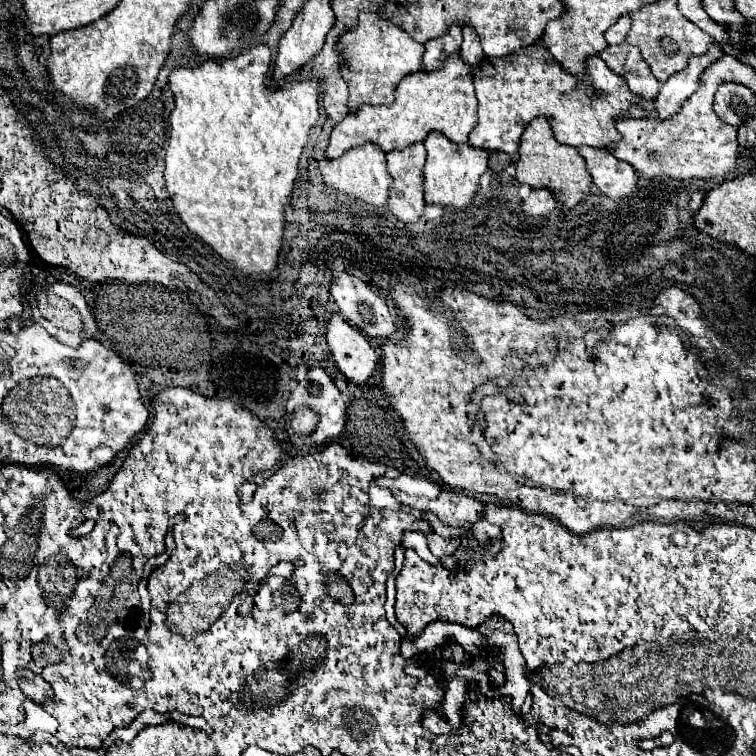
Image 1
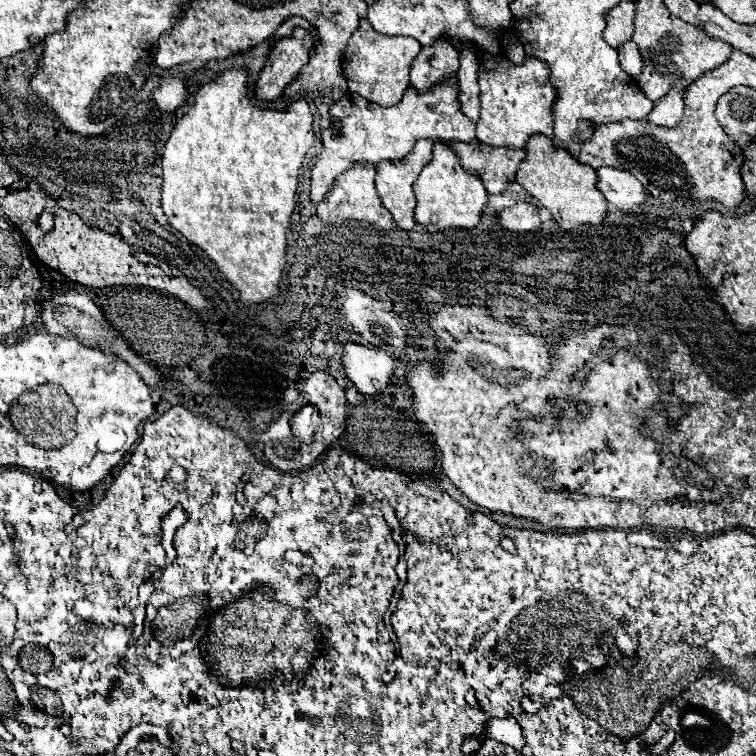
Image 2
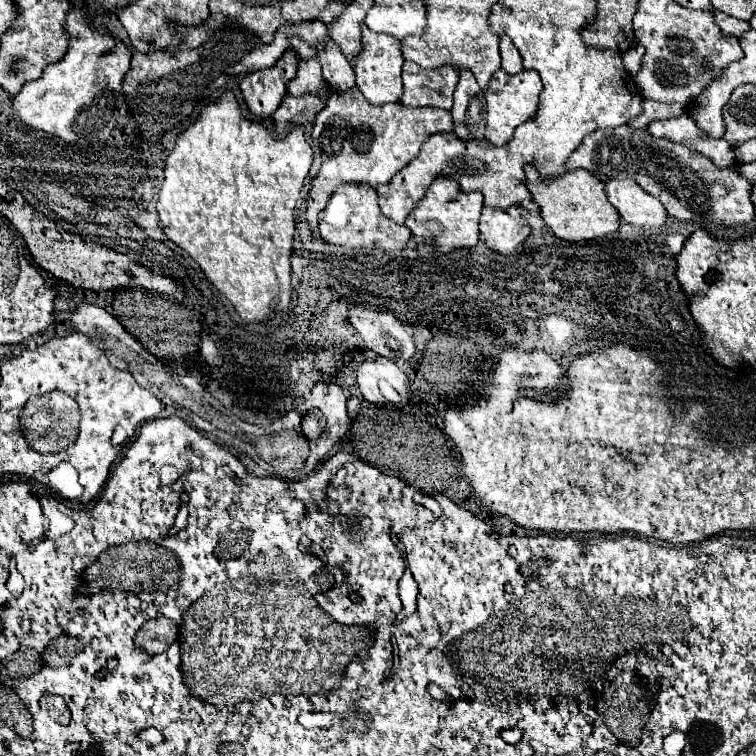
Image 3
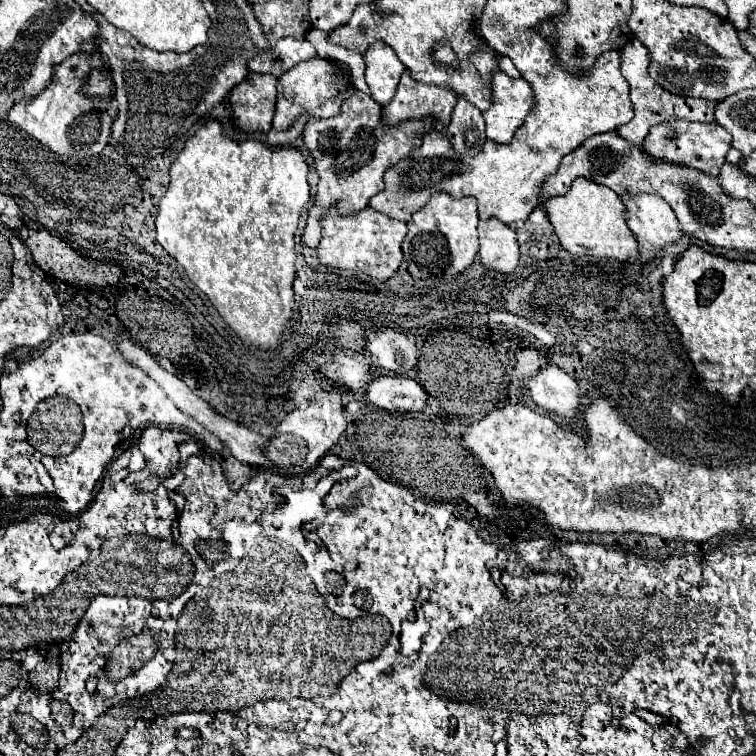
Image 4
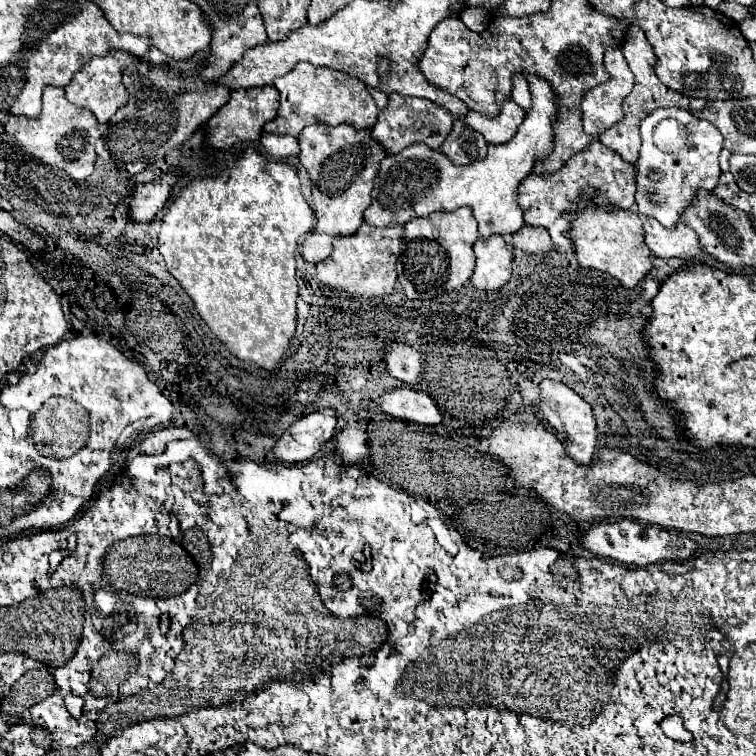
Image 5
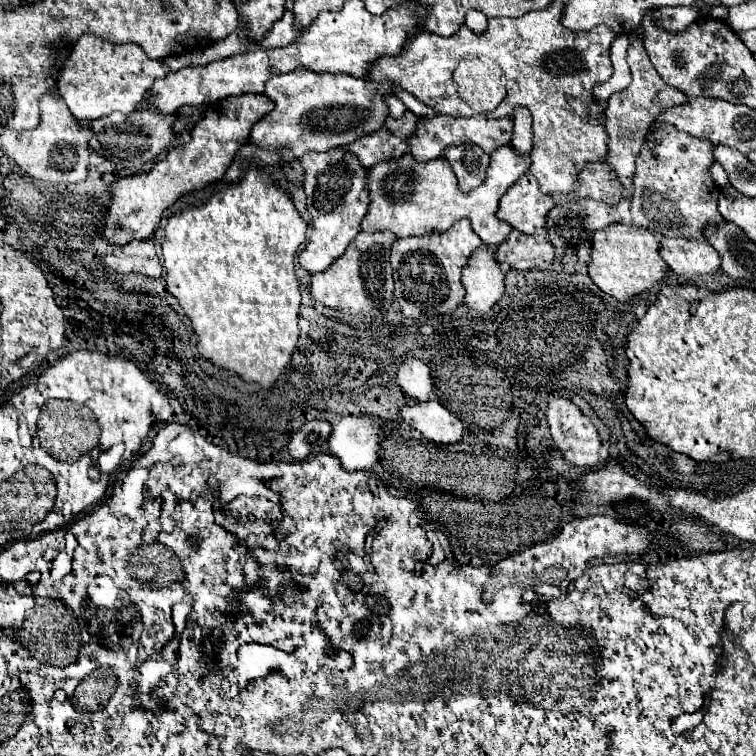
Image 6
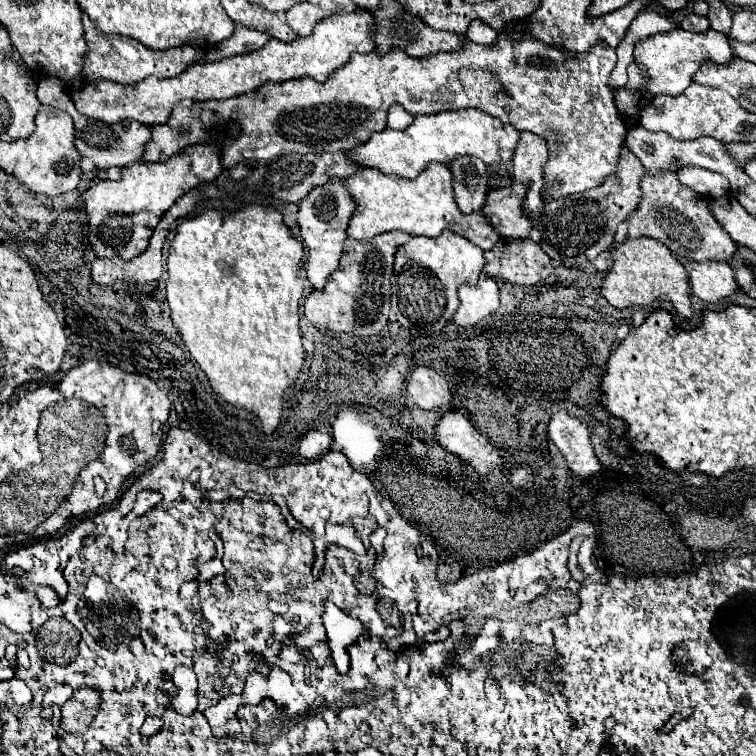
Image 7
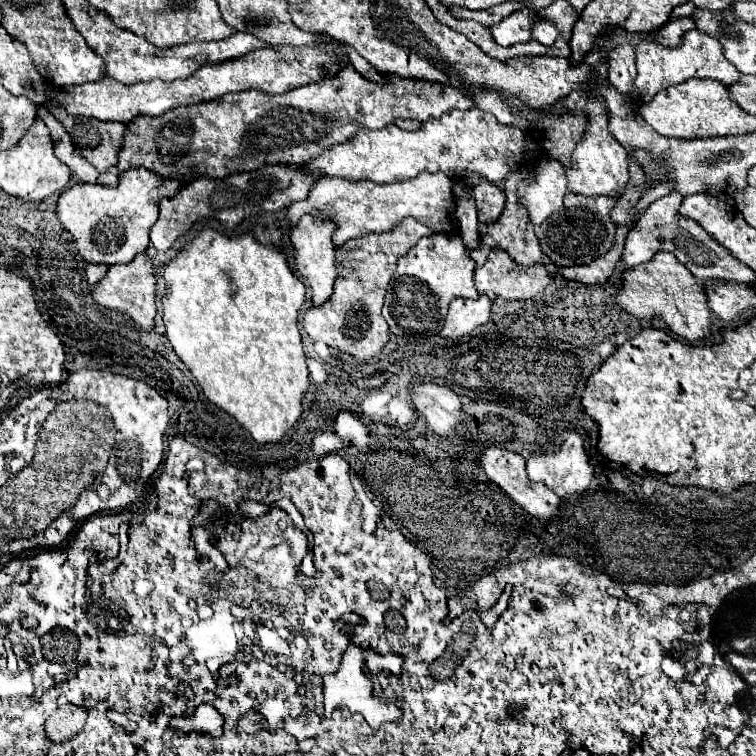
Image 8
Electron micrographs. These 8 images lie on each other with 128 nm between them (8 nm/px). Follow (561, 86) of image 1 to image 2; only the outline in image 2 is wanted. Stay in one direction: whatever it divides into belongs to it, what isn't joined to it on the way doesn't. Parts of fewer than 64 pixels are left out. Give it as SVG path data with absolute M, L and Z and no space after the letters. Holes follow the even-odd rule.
M500 54L480 62L480 120L476 138L488 146L524 148L526 138L534 132L554 138L554 98L556 88L550 82L548 65L534 56L526 56L522 64L510 64L508 56ZM582 120L582 122L578 124L578 132L576 132L578 146L582 146L586 140L590 140L592 134L594 134L594 130L596 130L596 124L592 124L592 122L588 122L588 120Z

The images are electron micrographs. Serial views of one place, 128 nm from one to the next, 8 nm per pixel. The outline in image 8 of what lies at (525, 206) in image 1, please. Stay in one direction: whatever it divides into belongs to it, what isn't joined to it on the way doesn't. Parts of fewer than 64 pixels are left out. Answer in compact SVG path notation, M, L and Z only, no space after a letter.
M486 294L480 298L454 298L450 302L450 310L446 316L446 324L442 328L442 336L464 336L470 334L474 328L486 324L490 320L492 300Z

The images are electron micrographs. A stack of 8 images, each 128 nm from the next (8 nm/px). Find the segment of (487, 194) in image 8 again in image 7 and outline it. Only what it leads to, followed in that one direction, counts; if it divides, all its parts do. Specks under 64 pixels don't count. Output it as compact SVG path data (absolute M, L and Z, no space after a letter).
M514 184L490 190L486 196L484 214L506 238L528 238L534 230L532 216L524 210L526 192L528 184Z

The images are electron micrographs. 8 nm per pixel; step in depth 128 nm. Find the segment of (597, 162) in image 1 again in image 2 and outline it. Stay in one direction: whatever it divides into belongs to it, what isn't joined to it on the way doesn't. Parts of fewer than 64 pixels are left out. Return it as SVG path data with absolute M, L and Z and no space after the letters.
M604 166L598 168L596 174L598 174L598 190L612 206L624 212L636 212L636 208L644 202L646 190L630 172L614 166Z

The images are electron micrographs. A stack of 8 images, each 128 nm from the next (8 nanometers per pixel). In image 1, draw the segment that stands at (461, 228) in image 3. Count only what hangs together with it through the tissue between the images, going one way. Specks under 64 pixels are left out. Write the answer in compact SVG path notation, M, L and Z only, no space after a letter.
M430 132L424 140L424 146L428 150L426 166L424 166L424 200L428 204L440 204L440 206L454 206L458 210L464 210L470 206L472 196L478 190L478 178L484 170L488 170L488 150L470 146L470 144L454 144L440 132Z

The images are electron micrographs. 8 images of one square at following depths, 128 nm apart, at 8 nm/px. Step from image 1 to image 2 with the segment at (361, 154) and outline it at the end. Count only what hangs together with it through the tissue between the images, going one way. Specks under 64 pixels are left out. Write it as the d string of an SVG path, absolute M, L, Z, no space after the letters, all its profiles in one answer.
M362 162L362 164L354 164L352 168L348 168L344 174L340 174L332 188L326 192L324 200L316 206L316 214L323 222L328 224L337 224L338 222L348 222L348 220L358 220L366 222L367 226L372 228L384 228L390 230L394 228L394 220L390 216L390 212L382 206L382 200L376 192L374 186L374 176L376 176L376 166Z

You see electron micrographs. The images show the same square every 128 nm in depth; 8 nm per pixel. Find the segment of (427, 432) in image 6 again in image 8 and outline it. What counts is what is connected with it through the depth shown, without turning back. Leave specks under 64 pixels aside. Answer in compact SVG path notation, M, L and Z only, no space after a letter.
M486 446L478 454L478 466L486 472L486 476L488 476L490 482L498 484L528 514L532 514L532 516L536 516L540 520L546 520L546 518L550 518L558 510L560 498L550 488L546 488L542 482L528 480L528 476L526 476L526 460L520 454L508 452L508 450L498 448L498 446Z

